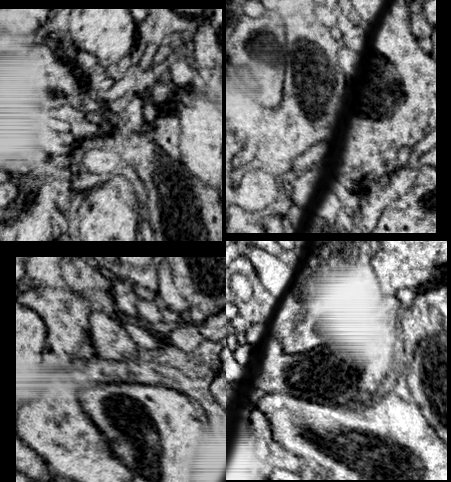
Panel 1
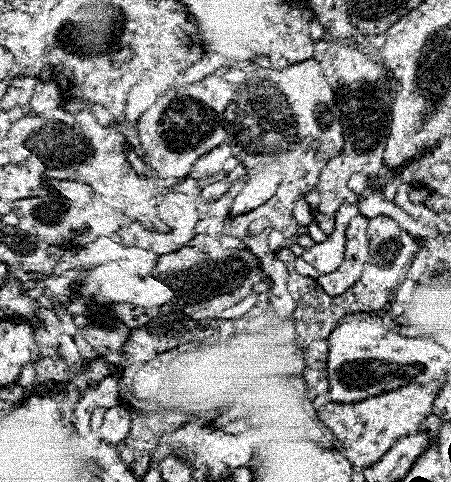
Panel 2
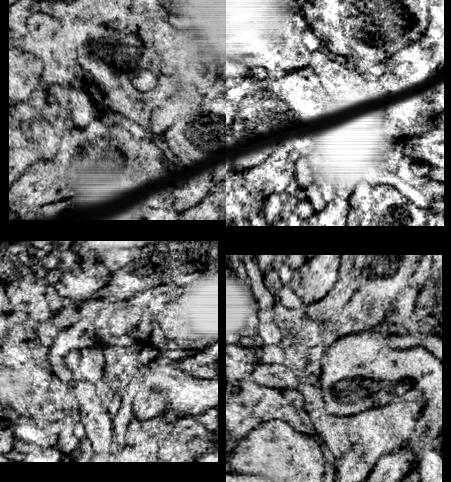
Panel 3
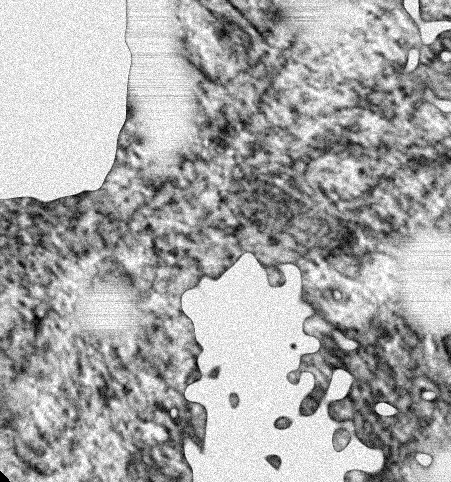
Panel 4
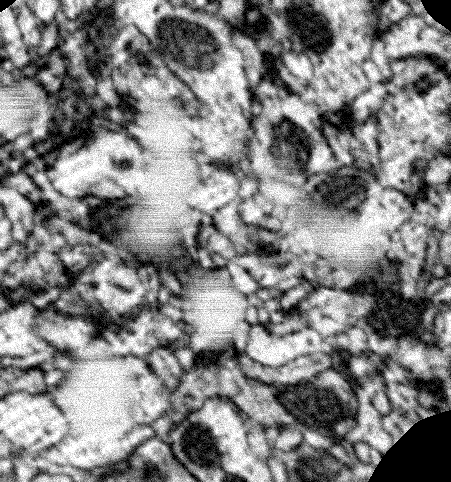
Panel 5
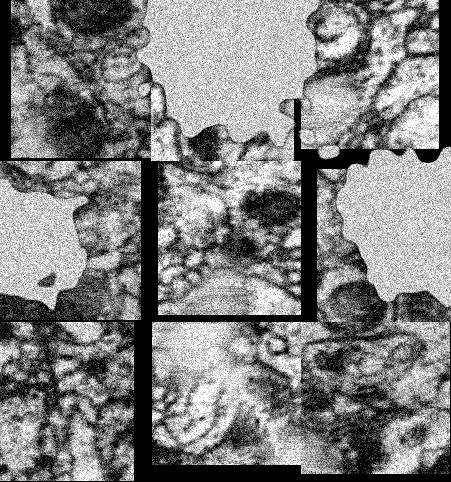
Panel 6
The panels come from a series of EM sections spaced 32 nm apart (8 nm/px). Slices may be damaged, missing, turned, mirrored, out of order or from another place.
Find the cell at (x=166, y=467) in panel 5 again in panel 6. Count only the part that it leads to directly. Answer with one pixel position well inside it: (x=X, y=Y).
(x=211, y=145)

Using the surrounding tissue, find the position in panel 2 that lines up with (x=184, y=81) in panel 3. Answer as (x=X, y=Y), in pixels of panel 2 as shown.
(x=166, y=52)

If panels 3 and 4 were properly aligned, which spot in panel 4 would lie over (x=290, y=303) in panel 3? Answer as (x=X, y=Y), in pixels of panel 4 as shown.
(x=209, y=146)

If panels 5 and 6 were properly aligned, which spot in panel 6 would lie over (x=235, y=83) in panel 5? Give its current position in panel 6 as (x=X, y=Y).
(x=276, y=299)

